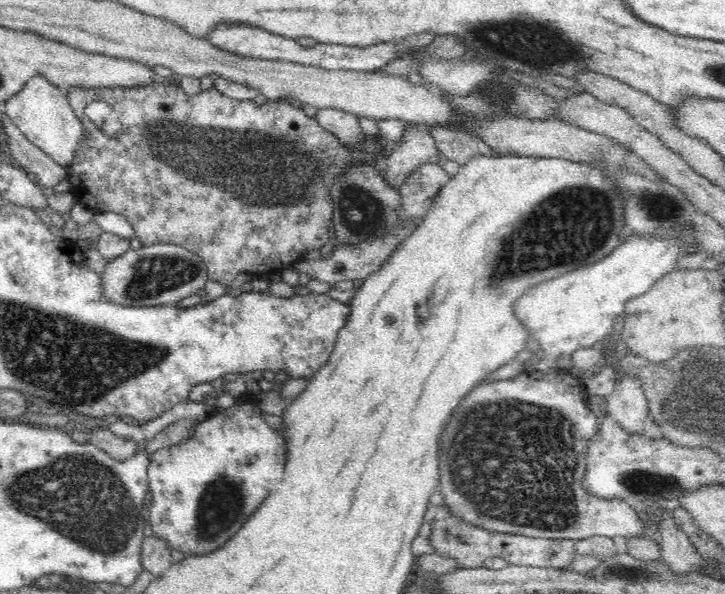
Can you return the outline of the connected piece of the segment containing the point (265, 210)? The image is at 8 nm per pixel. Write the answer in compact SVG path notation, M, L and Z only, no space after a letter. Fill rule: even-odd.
M178 79L155 81L148 86L138 88L70 88L67 93L68 101L75 111L76 116L84 125L82 142L78 146L78 154L72 160L67 169L67 179L71 184L70 192L73 193L77 202L86 206L93 212L115 212L128 219L134 226L136 245L150 247L154 244L174 244L186 248L192 253L200 256L208 267L208 278L226 286L240 272L247 274L267 274L274 277L284 268L292 268L294 264L302 262L304 256L310 250L319 250L329 240L330 222L332 222L332 200L330 200L330 188L334 184L334 178L338 174L346 174L350 166L354 166L358 160L354 156L354 149L340 143L340 139L318 125L314 117L304 113L302 109L294 108L292 104L284 101L267 101L266 104L258 106L254 101L236 101L228 96L223 96L218 90L201 92L197 96L188 96L180 88ZM94 100L104 100L112 106L114 118L122 124L122 130L115 135L107 135L84 116L84 106L88 106Z

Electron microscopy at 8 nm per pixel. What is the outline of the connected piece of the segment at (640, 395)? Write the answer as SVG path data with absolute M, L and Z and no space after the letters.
M624 375L616 383L614 392L605 396L608 414L630 434L644 433L649 418L648 401L642 389L642 381L632 375Z

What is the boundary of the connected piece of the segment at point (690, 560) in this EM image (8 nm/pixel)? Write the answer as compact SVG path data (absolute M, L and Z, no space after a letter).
M664 509L657 538L661 547L661 560L670 567L674 575L699 572L702 555L692 545L690 537L674 521L673 512Z

